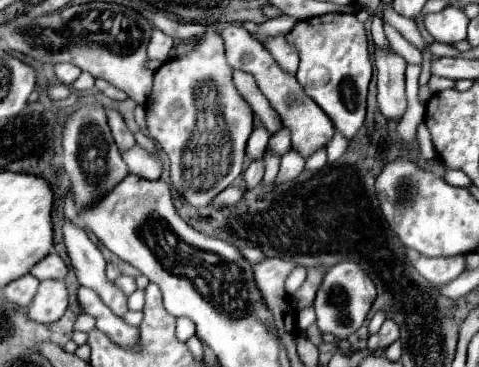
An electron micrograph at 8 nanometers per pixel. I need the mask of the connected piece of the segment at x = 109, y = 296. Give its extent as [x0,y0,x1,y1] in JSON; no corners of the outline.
[63,222,129,316]

